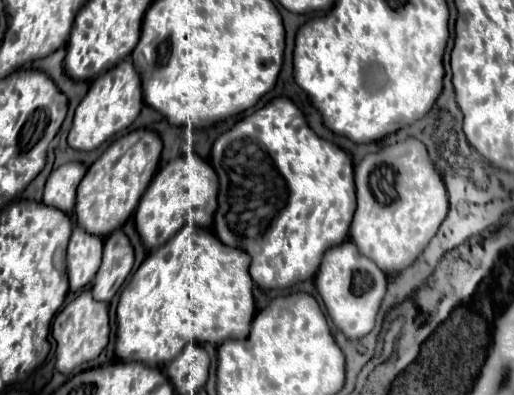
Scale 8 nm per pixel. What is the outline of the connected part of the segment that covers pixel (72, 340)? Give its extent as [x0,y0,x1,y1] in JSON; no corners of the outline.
[52,289,110,375]

